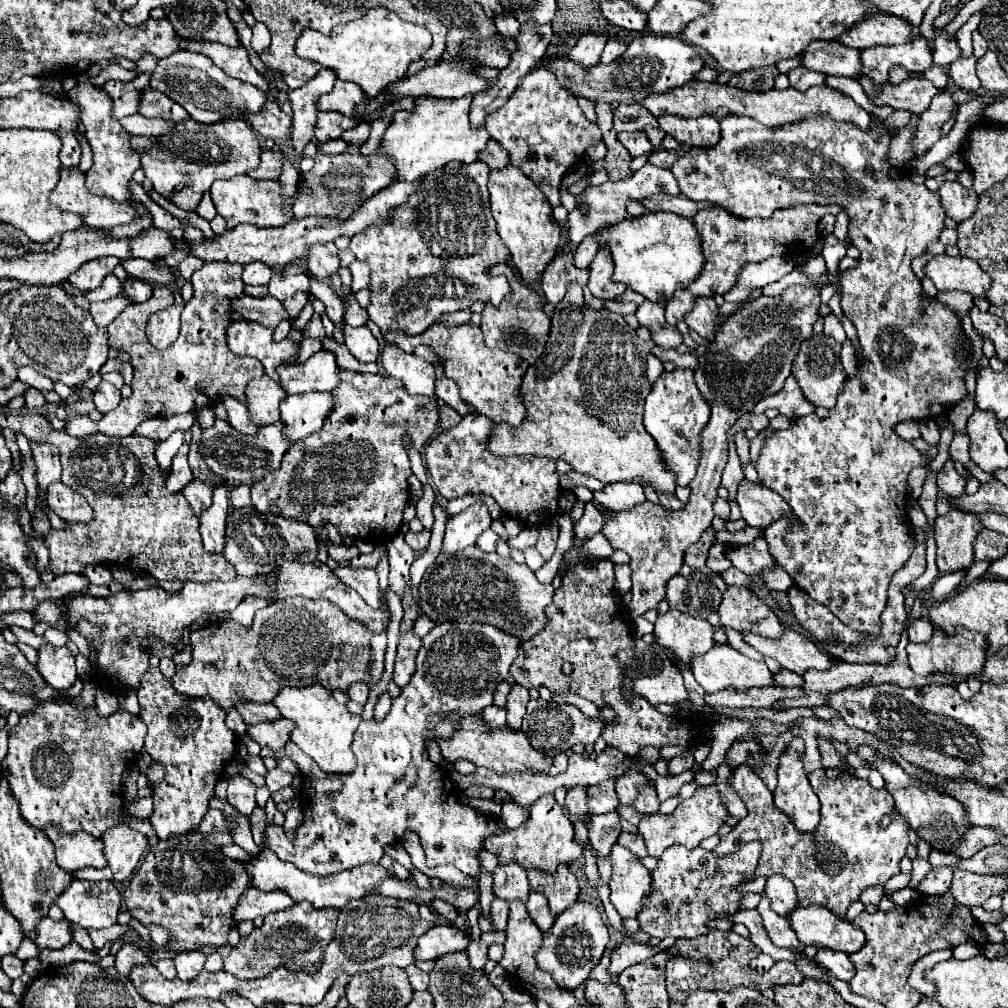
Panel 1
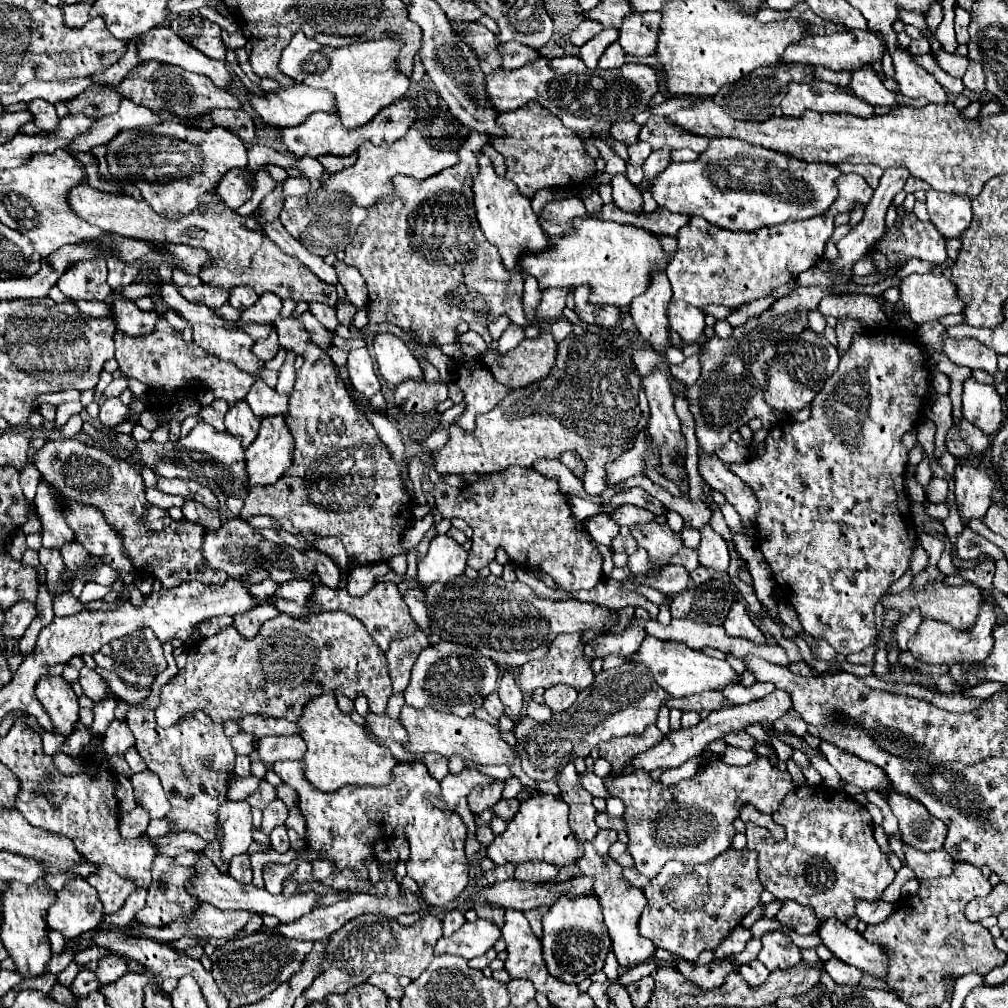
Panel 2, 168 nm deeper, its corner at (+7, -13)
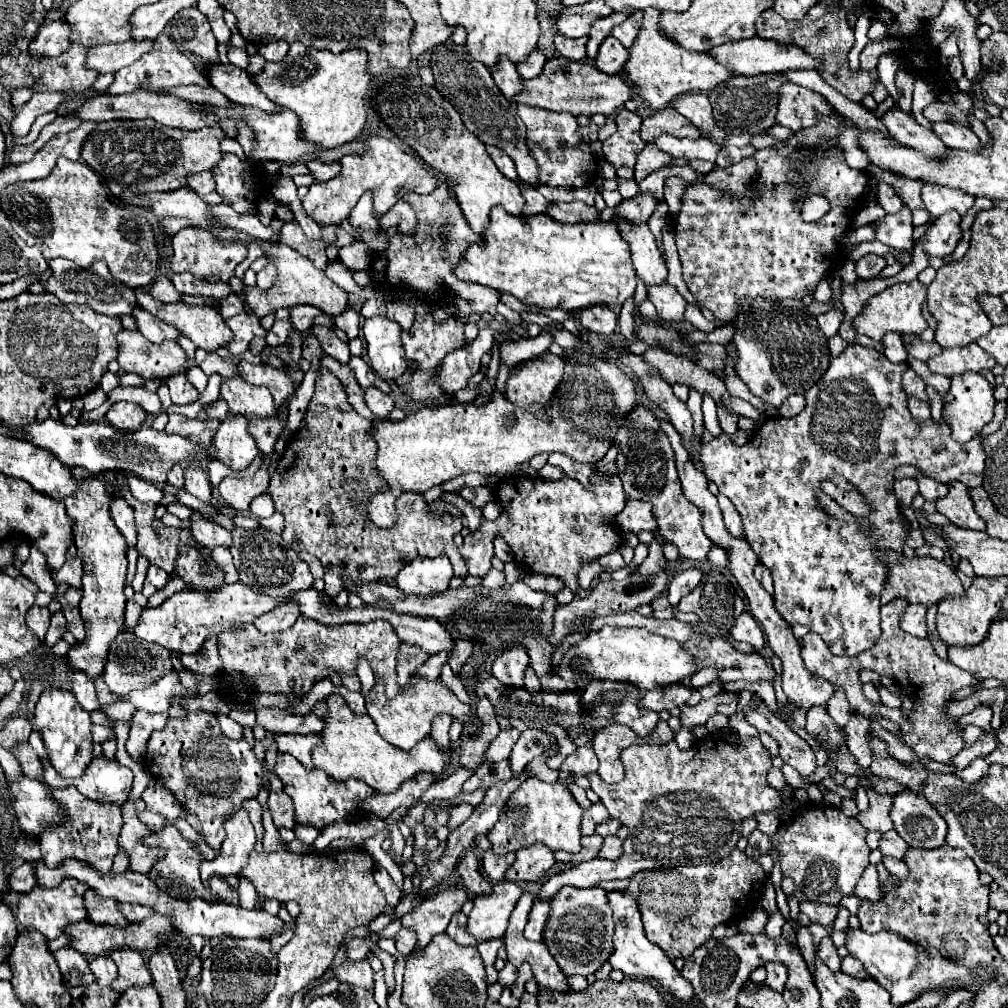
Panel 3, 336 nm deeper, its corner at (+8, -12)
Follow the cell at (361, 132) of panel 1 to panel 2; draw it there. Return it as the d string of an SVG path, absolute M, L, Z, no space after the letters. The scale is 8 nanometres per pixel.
M353 153L353 155L349 155L349 157L323 155L323 157L319 157L317 161L325 167L325 171L327 171L327 173L337 173L337 171L341 171L341 169L345 169L345 167L351 167L351 165L355 163L355 153Z

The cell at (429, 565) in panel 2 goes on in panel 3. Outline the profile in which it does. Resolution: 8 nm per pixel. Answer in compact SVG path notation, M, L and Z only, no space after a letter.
M440 554L436 558L412 560L404 570L400 570L396 584L404 594L430 594L446 590L452 576L454 570L448 556Z

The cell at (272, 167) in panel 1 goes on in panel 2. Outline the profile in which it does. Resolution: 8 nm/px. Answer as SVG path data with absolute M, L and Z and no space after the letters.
M241 169L227 171L221 177L221 183L217 183L217 195L231 209L237 209L243 203L247 203L251 199L251 195L253 195L253 189L255 189L255 179L249 183L247 177L245 177L245 173Z

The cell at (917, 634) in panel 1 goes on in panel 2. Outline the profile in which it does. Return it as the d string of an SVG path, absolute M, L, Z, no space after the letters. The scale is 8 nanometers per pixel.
M909 611L907 615L901 617L899 625L897 625L897 643L901 647L901 651L907 651L907 641L915 635L917 625L923 621L919 611Z

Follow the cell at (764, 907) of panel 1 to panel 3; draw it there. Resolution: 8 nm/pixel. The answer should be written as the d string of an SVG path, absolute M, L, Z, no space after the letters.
M766 962L764 968L768 970L768 976L766 976L766 984L778 992L784 990L784 982L788 978L788 968L782 964L782 962Z

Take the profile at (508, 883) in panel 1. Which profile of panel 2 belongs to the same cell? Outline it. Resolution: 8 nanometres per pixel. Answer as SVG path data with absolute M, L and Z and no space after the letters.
M501 865L501 867L493 867L491 871L485 871L485 879L489 885L493 885L495 881L507 881L507 879L513 879L513 871L515 871L515 865Z

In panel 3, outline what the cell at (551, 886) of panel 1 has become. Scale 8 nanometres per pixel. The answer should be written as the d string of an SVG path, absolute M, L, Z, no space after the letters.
M530 846L516 852L516 862L506 870L506 880L536 880L536 874L546 874L556 858L546 846Z

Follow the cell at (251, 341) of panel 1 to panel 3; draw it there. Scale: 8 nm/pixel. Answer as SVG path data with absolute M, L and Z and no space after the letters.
M136 290L136 298L144 310L176 326L176 330L180 330L186 338L190 338L196 346L204 348L206 352L216 352L220 348L226 348L226 344L232 342L234 338L224 318L208 306L200 308L188 304L164 304L154 300L144 290Z

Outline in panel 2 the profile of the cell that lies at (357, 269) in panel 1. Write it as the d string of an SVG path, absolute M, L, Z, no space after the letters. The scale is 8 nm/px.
M341 301L341 303L337 305L337 321L339 321L341 325L351 327L355 313L357 313L357 307L355 307L353 303L349 303L349 301Z

